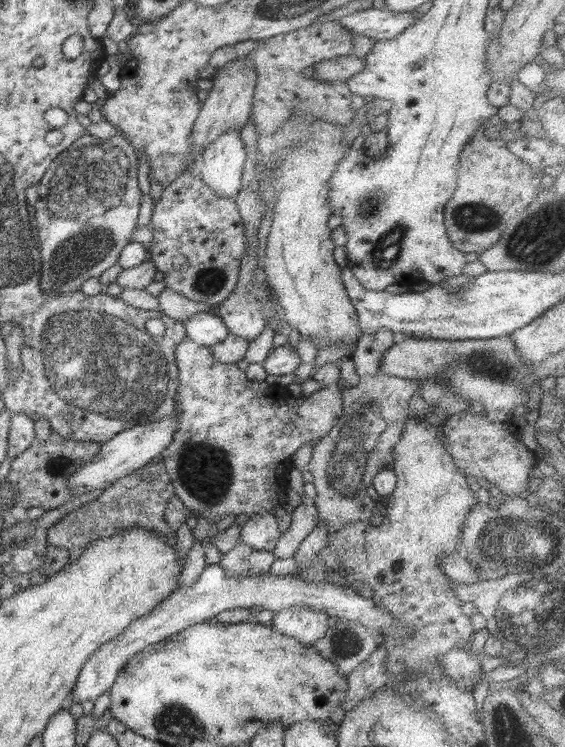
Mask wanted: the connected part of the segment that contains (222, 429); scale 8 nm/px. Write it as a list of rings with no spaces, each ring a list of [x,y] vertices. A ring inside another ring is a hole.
[[[184,338],[175,348],[175,364],[179,370],[179,387],[176,394],[173,396],[175,400],[175,412],[179,415],[177,420],[176,430],[172,433],[172,442],[169,442],[165,449],[160,453],[162,456],[162,464],[165,466],[169,474],[172,486],[174,487],[175,496],[178,497],[186,508],[192,512],[192,515],[202,516],[213,520],[220,521],[226,516],[232,514],[246,514],[246,516],[264,516],[267,512],[275,512],[274,506],[283,502],[285,496],[285,488],[287,487],[286,478],[288,472],[292,469],[291,458],[299,448],[307,444],[316,445],[317,442],[326,436],[334,424],[338,422],[340,415],[343,413],[343,392],[340,385],[332,385],[324,387],[304,397],[293,397],[289,392],[286,394],[286,400],[278,398],[278,396],[270,396],[268,398],[268,385],[265,381],[248,380],[246,373],[240,370],[236,363],[224,364],[221,363],[213,354],[210,347],[200,346],[196,344],[192,338]]]

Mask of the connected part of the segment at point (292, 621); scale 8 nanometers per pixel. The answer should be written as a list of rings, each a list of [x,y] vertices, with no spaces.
[[[302,606],[302,608],[276,612],[272,626],[282,634],[294,637],[301,643],[313,645],[329,629],[328,619],[326,612],[316,612],[312,608]]]

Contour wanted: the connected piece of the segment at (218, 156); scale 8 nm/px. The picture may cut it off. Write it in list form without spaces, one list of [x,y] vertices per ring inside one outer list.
[[[226,131],[211,142],[200,156],[197,168],[199,177],[218,197],[233,199],[243,190],[242,170],[246,162],[246,150],[240,139],[240,131]]]

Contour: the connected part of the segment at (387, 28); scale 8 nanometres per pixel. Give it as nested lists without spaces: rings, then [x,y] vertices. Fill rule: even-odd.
[[[368,8],[343,16],[339,22],[358,34],[364,34],[372,40],[387,41],[398,37],[417,21],[413,13],[392,12],[388,9]]]

